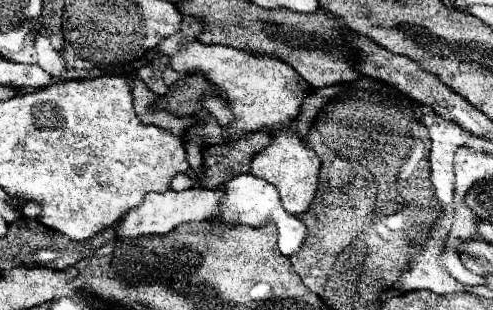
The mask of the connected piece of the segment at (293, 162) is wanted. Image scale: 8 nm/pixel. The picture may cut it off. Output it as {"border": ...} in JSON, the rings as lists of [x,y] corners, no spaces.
{"border":[[[181,31],[165,37],[165,41],[159,43],[153,51],[167,55],[171,59],[169,65],[175,71],[201,71],[207,81],[221,91],[219,97],[235,113],[235,119],[227,129],[223,129],[219,121],[207,113],[203,119],[199,119],[201,123],[197,121],[185,131],[189,165],[193,169],[201,169],[201,149],[207,145],[229,143],[231,139],[239,139],[241,135],[251,133],[253,129],[269,129],[271,143],[253,157],[251,173],[277,187],[283,207],[289,213],[299,215],[307,211],[315,199],[321,161],[313,149],[305,147],[297,133],[297,115],[305,97],[311,95],[309,85],[301,79],[301,75],[297,75],[297,71],[293,71],[293,67],[289,67],[285,61],[271,55],[253,55],[225,45],[203,45],[199,41],[187,43]]]}

